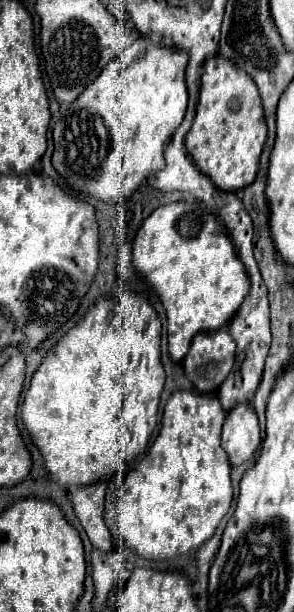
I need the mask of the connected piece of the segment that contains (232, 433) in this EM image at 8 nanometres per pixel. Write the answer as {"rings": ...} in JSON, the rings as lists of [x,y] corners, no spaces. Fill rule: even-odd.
{"rings":[[[238,404],[226,418],[222,430],[222,446],[228,452],[230,464],[240,466],[250,462],[262,442],[258,418],[252,406]]]}

